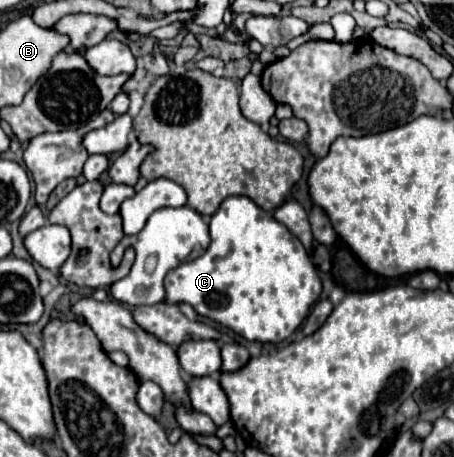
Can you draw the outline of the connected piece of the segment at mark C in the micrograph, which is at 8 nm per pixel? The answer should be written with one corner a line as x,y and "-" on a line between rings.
227,197
211,217
211,245
195,261
171,269
165,279
165,291
165,303
185,301
193,305
199,315
233,329
247,341
279,343
303,323
311,307
317,303
321,281
305,247
283,223
275,221
271,213
257,207
249,197

